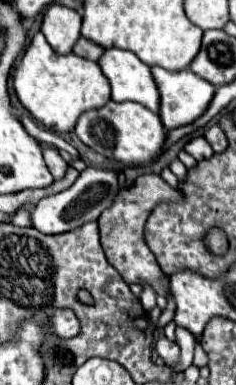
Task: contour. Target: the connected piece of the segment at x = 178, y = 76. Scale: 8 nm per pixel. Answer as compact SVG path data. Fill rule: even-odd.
M151 67L151 73L153 73L153 79L161 91L161 111L159 111L159 117L165 125L165 129L177 129L177 127L185 127L185 125L191 125L195 123L195 119L199 119L205 109L209 109L209 103L213 101L213 95L215 95L215 87L193 75L193 71L189 69L183 69L183 71L167 71L167 69L161 69L161 67Z

